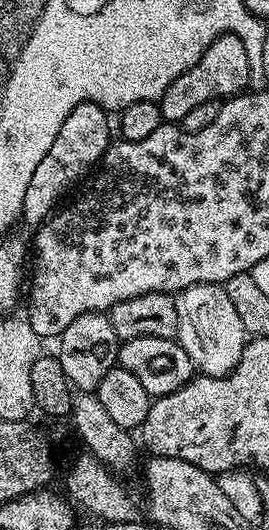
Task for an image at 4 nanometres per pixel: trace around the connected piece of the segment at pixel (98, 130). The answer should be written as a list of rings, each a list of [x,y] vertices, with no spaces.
[[[82,102],[79,106],[74,106],[72,112],[68,112],[68,120],[60,124],[60,132],[56,140],[52,140],[52,148],[48,156],[40,160],[32,181],[28,183],[28,192],[24,192],[21,216],[23,223],[27,222],[30,228],[41,226],[43,221],[54,213],[59,203],[67,197],[65,194],[82,177],[85,179],[97,167],[112,141],[110,118],[111,115],[95,102]]]

